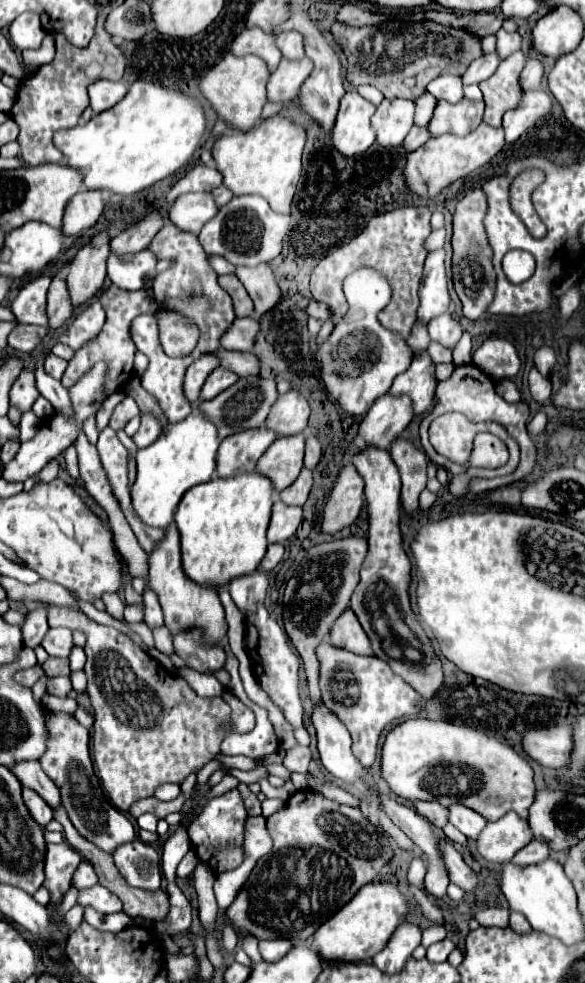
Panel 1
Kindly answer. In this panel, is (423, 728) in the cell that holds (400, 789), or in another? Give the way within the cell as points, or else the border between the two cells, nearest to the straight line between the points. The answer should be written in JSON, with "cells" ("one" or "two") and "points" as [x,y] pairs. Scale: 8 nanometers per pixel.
{"cells":"one","points":[[402,782]]}

